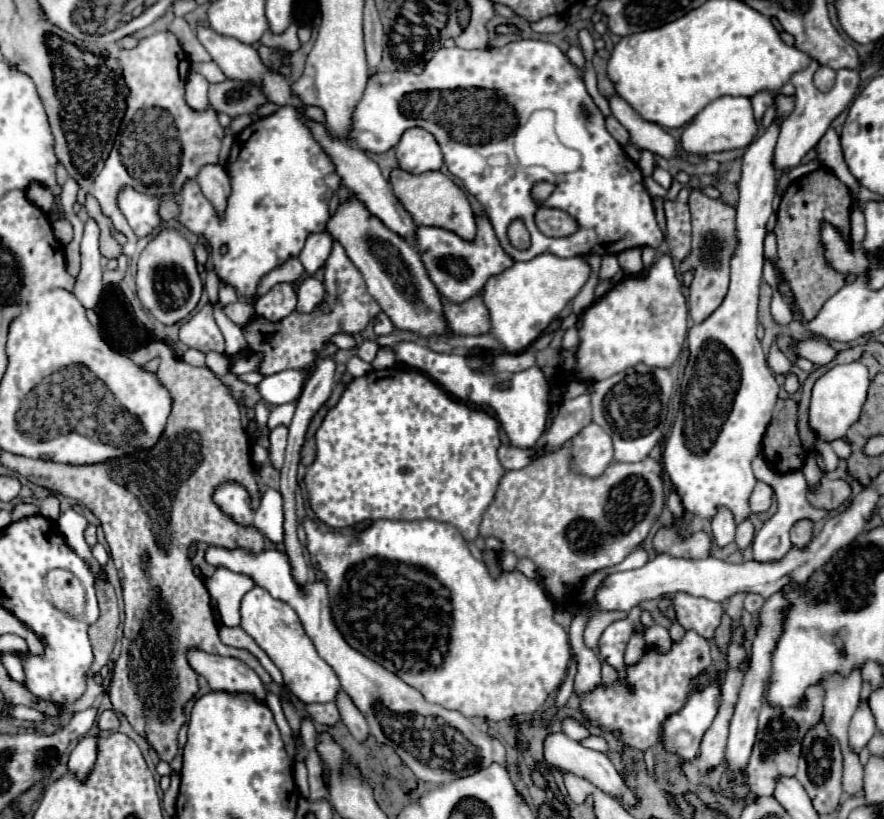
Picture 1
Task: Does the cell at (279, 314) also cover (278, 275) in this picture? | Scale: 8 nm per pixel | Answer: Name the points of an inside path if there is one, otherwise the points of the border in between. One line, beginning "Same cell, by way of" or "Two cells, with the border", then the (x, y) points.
Two cells, with the border (256, 299), (267, 294), (277, 284), (285, 283), (296, 286)

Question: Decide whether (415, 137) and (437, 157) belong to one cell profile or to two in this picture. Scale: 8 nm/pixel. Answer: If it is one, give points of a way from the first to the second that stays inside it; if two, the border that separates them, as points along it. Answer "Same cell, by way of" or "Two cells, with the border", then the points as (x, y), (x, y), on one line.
Same cell, by way of (427, 150)

